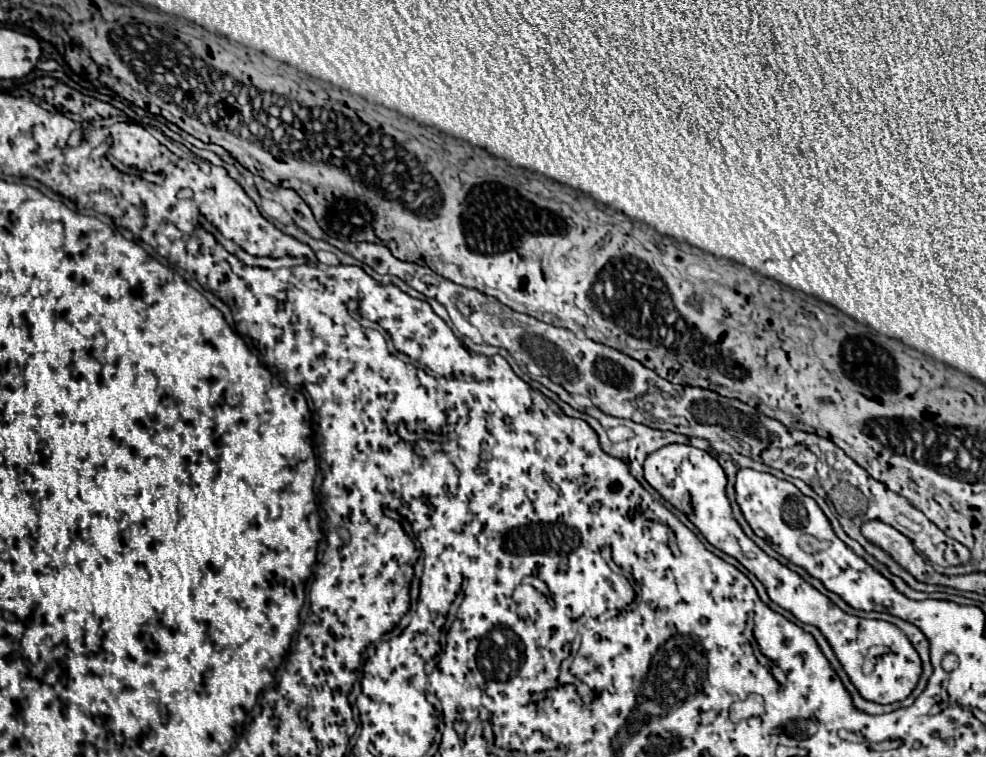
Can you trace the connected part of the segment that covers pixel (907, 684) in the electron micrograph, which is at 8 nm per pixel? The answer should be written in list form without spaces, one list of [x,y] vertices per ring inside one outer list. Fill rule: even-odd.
[[[668,444],[648,454],[644,462],[644,478],[664,500],[684,512],[714,548],[734,556],[748,572],[752,572],[766,586],[772,602],[792,612],[800,622],[814,624],[826,636],[852,684],[866,700],[892,704],[904,700],[916,688],[922,672],[922,662],[918,652],[898,626],[884,620],[868,620],[842,612],[830,598],[820,594],[796,572],[782,566],[776,558],[770,558],[744,534],[744,530],[732,516],[732,508],[726,496],[726,474],[714,456],[690,444]],[[872,646],[886,646],[890,652],[878,656],[874,670],[870,674],[864,674],[862,664]]]

